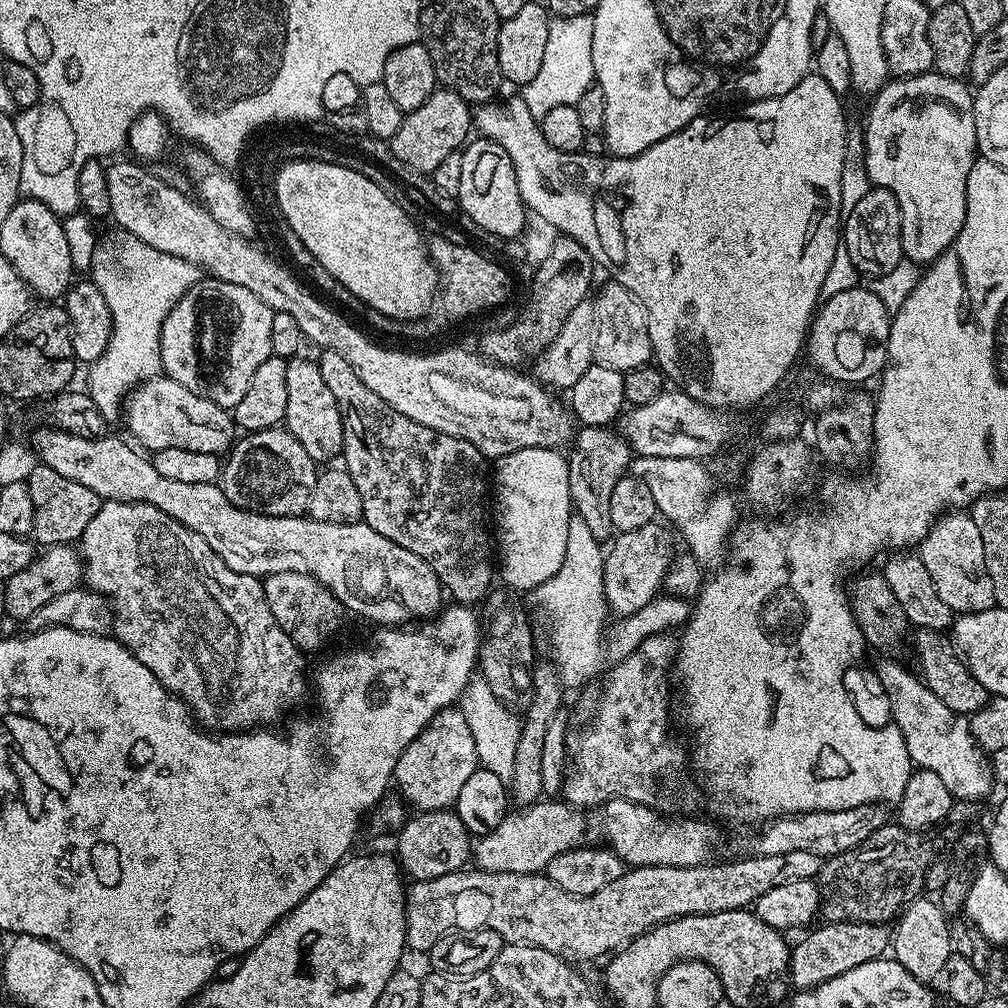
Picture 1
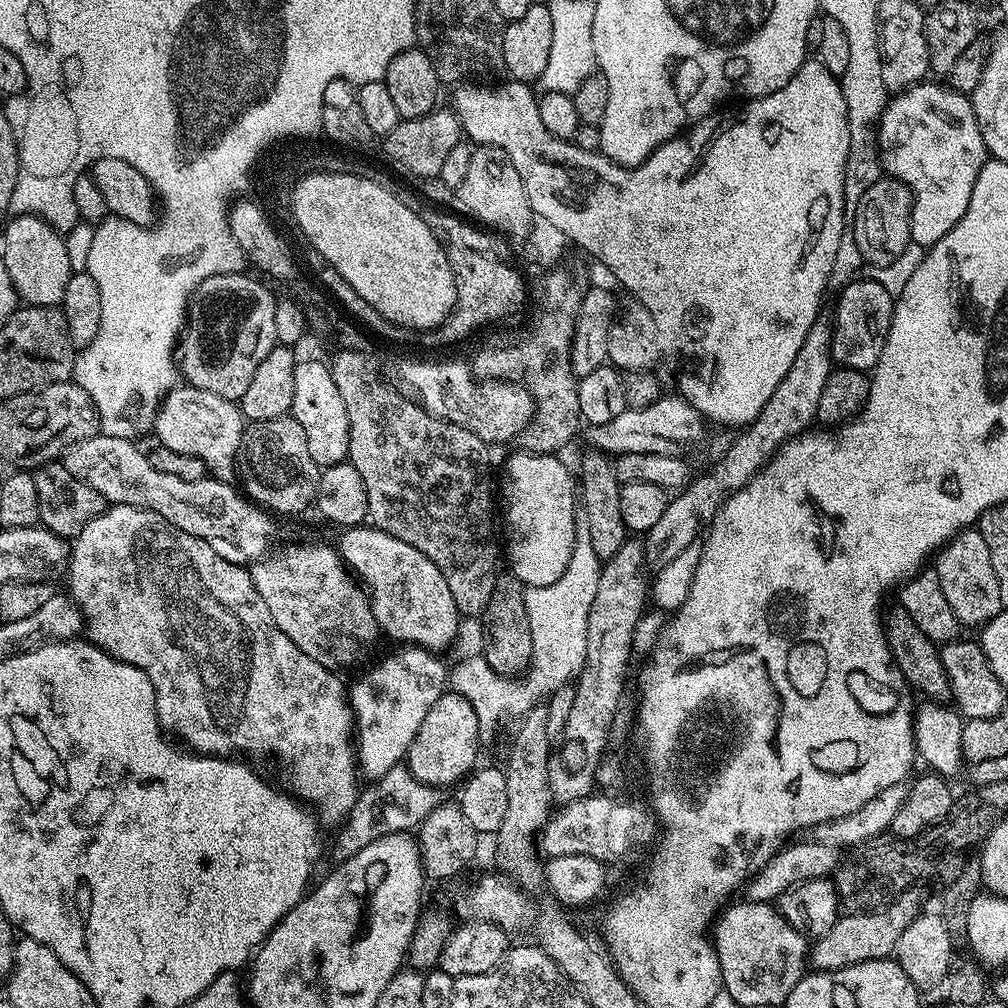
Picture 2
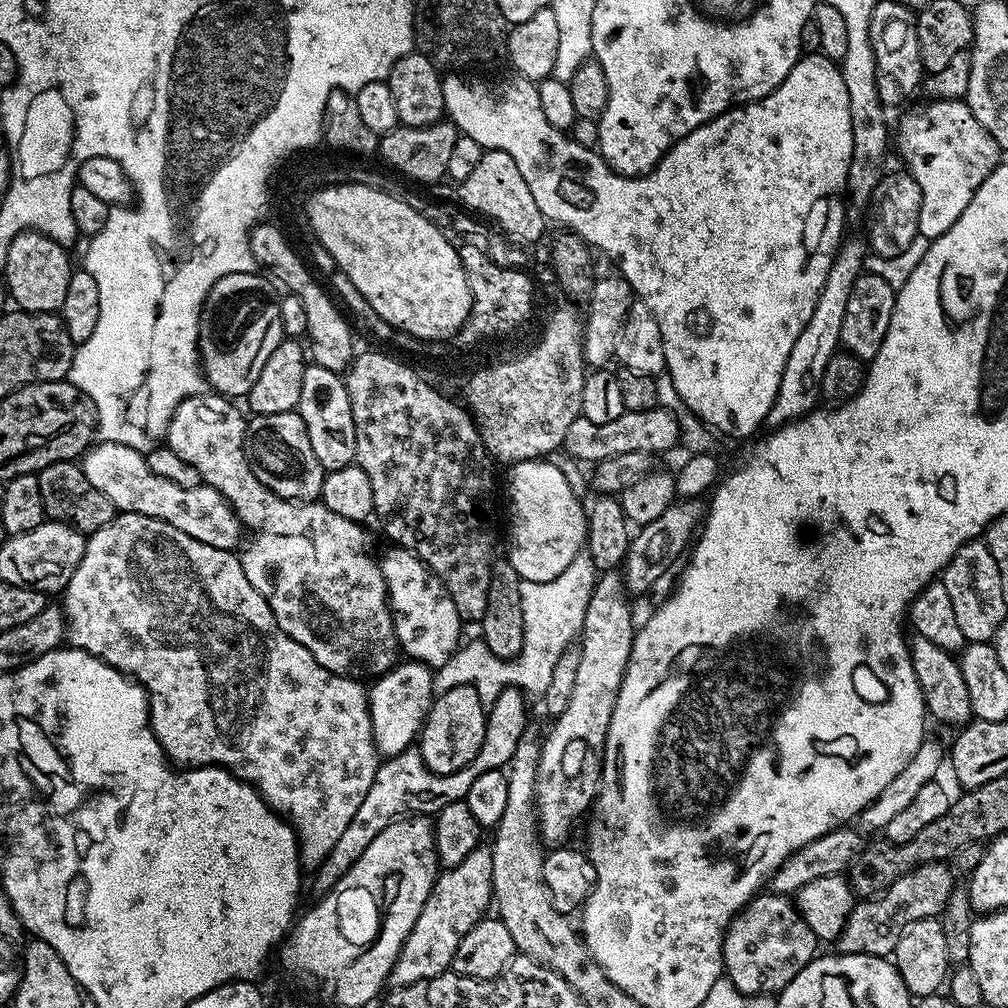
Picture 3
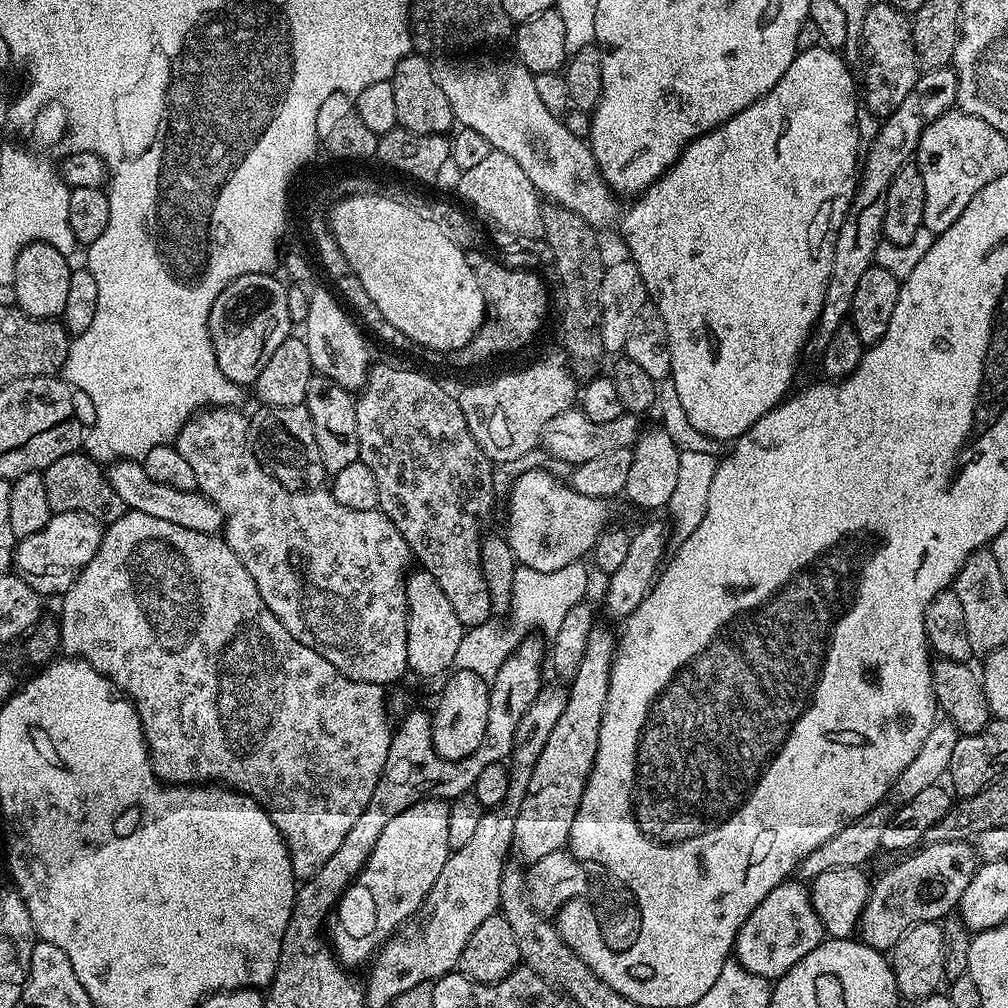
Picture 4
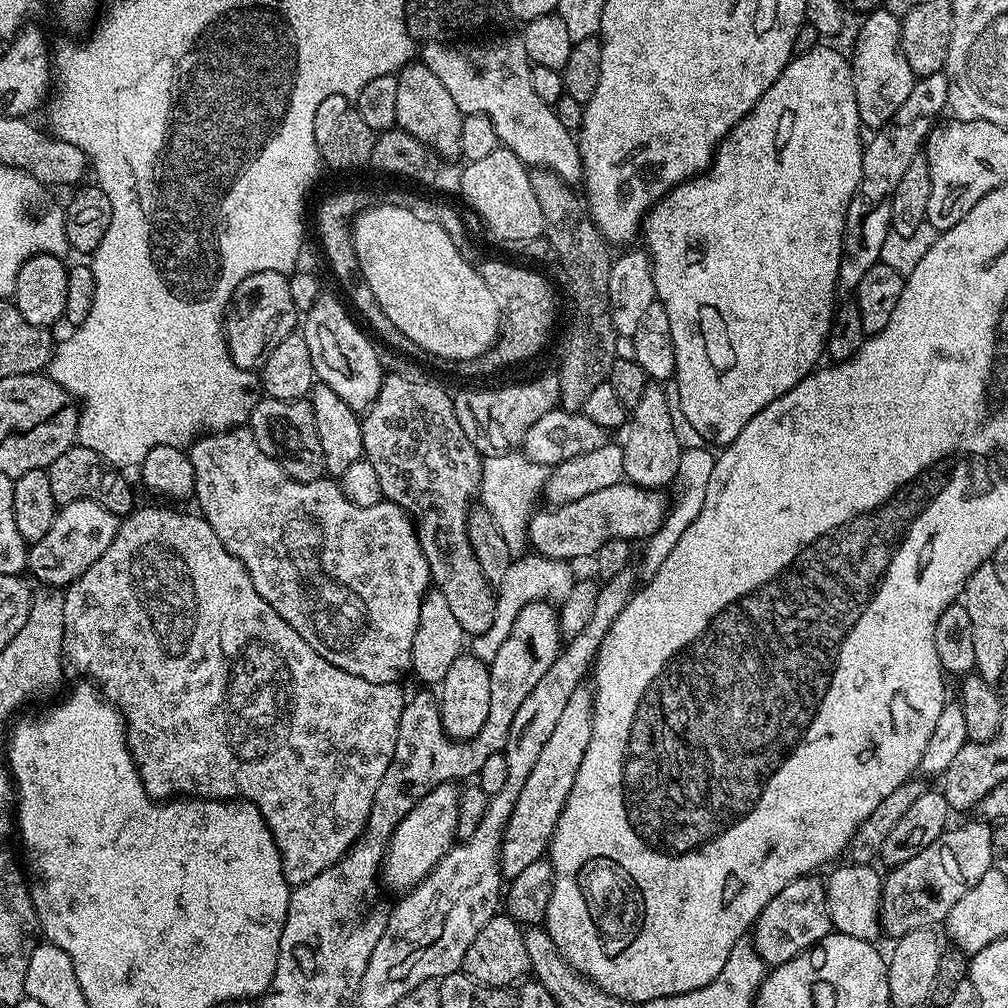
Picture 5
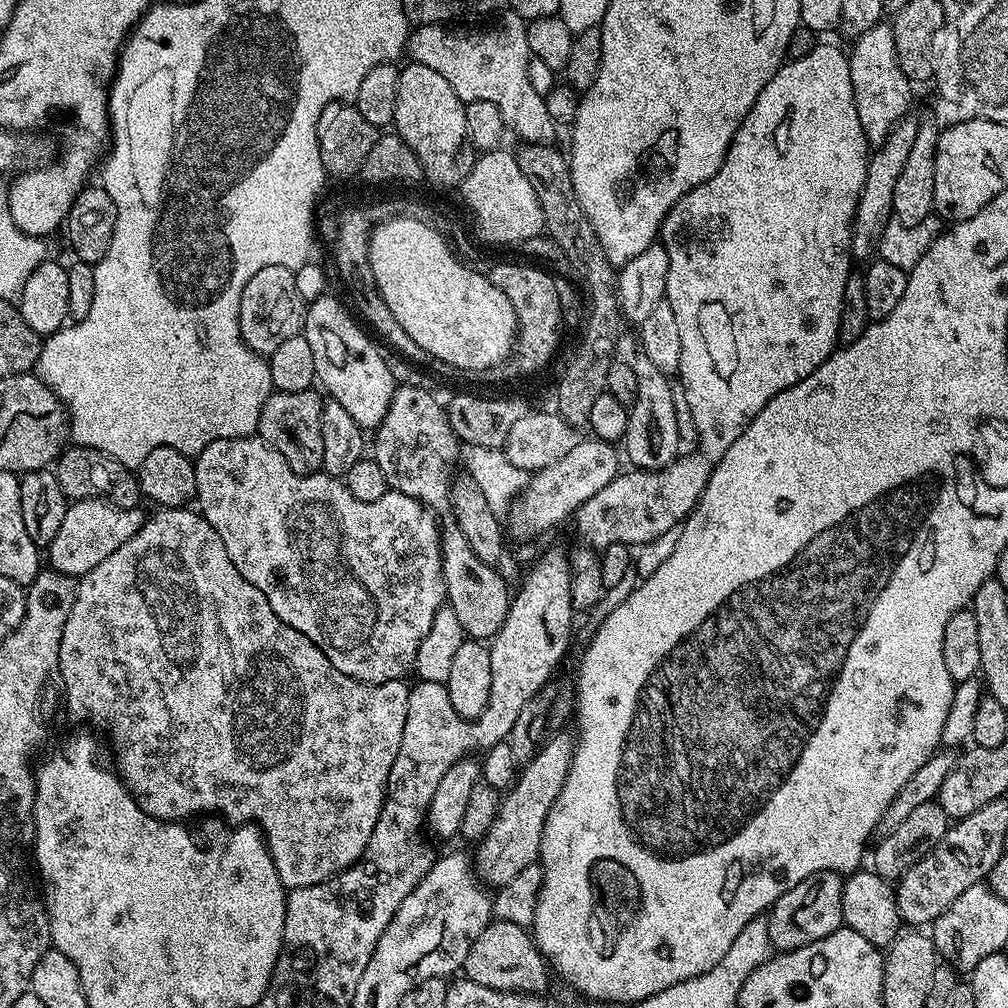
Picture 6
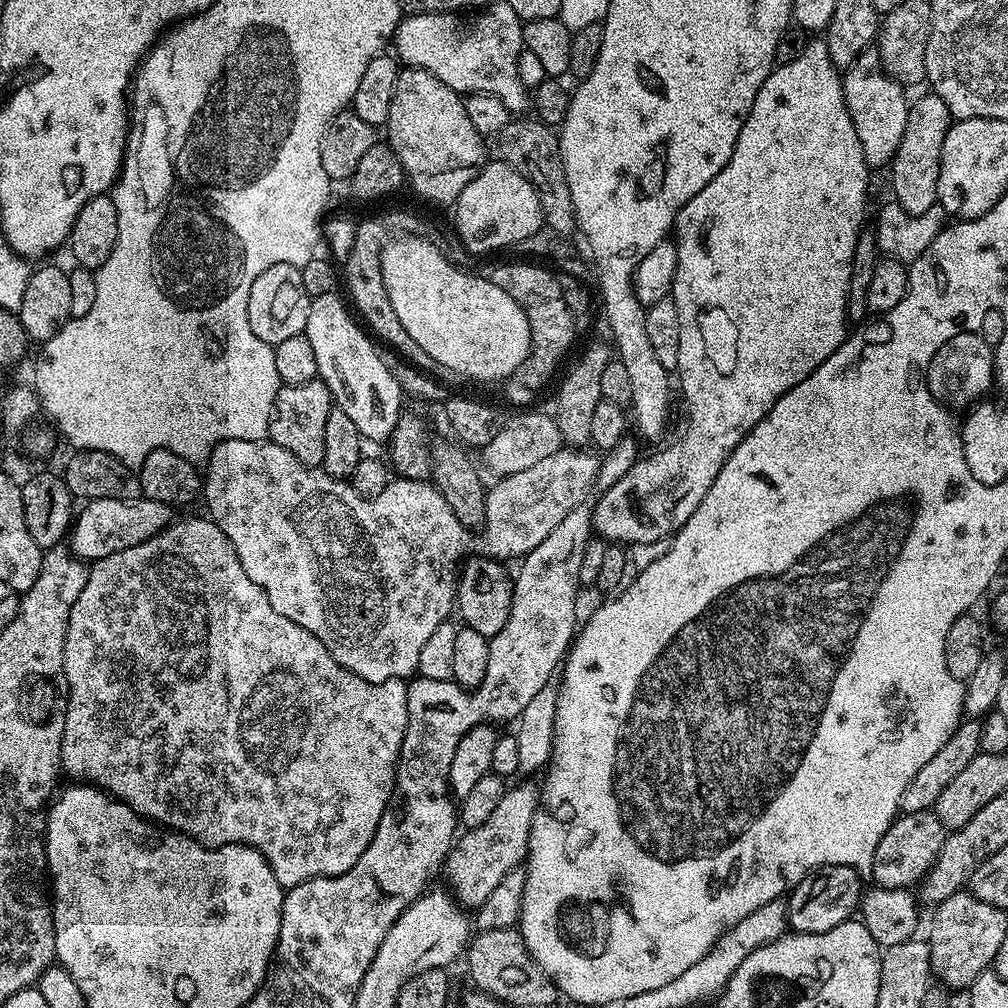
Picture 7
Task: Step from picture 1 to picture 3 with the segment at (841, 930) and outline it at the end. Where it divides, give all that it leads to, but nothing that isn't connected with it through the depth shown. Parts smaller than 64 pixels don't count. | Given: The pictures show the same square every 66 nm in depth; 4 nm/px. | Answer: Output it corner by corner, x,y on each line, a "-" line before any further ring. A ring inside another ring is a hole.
947,863
923,864
898,878
879,896
853,903
850,918
834,942
835,947
850,954
891,957
898,946
898,938
914,922
939,917
954,889
952,878
954,872

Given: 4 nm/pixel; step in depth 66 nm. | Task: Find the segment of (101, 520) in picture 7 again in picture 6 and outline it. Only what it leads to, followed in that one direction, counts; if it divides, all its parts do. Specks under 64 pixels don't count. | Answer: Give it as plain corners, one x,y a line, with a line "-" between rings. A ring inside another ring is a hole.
77,500
69,503
66,510
66,518
62,518
62,526
58,530
58,534
54,534
54,542
46,545
46,560
50,563
51,571
61,572
73,578
84,576
90,570
94,570
94,566
98,566
98,562
102,562
102,558
110,558
110,554
114,554
114,550
118,550
118,546
122,546
122,542
126,542
130,538
134,538
134,534
138,534
138,530
145,522
145,513
140,513
139,507
119,508
114,506
108,500

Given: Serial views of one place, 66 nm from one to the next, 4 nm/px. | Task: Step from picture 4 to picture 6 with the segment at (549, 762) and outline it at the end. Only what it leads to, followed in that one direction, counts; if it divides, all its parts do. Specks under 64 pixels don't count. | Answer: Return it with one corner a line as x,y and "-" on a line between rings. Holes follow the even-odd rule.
556,732
553,736
551,733
536,749
535,756
517,775
516,783
503,793
494,826
490,826
483,840
475,845
476,874
489,889
498,890
506,886
506,882
518,878
526,866
539,861
542,830
546,826
550,806
554,806
572,765
574,736
569,732

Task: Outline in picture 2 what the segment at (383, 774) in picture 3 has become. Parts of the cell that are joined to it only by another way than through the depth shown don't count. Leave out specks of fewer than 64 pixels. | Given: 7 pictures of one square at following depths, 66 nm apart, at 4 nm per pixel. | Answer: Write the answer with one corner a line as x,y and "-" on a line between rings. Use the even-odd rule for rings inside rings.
407,766
391,768
385,776
371,785
372,789
361,791
356,805
350,814
339,825
340,833
332,844
332,852
337,861
343,862
354,858
358,850
366,850
370,842
392,832
407,832
419,829
420,823
427,818
430,810
434,810
442,802
442,792
439,788
432,788
429,784
418,782
414,774
410,774

